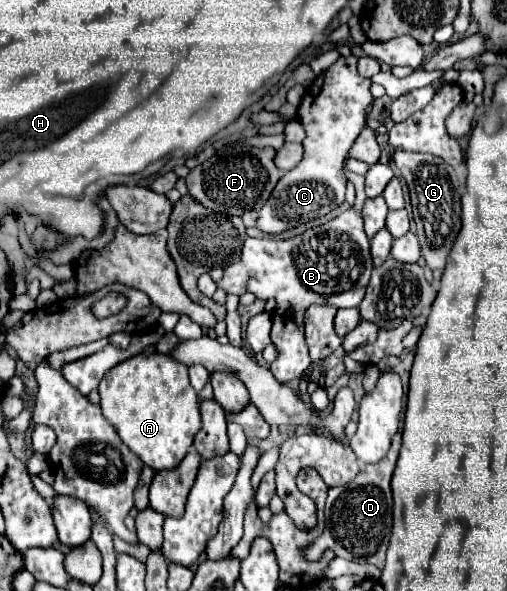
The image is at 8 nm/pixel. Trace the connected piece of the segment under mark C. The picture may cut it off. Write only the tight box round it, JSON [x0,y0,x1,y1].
[257,58,373,234]

